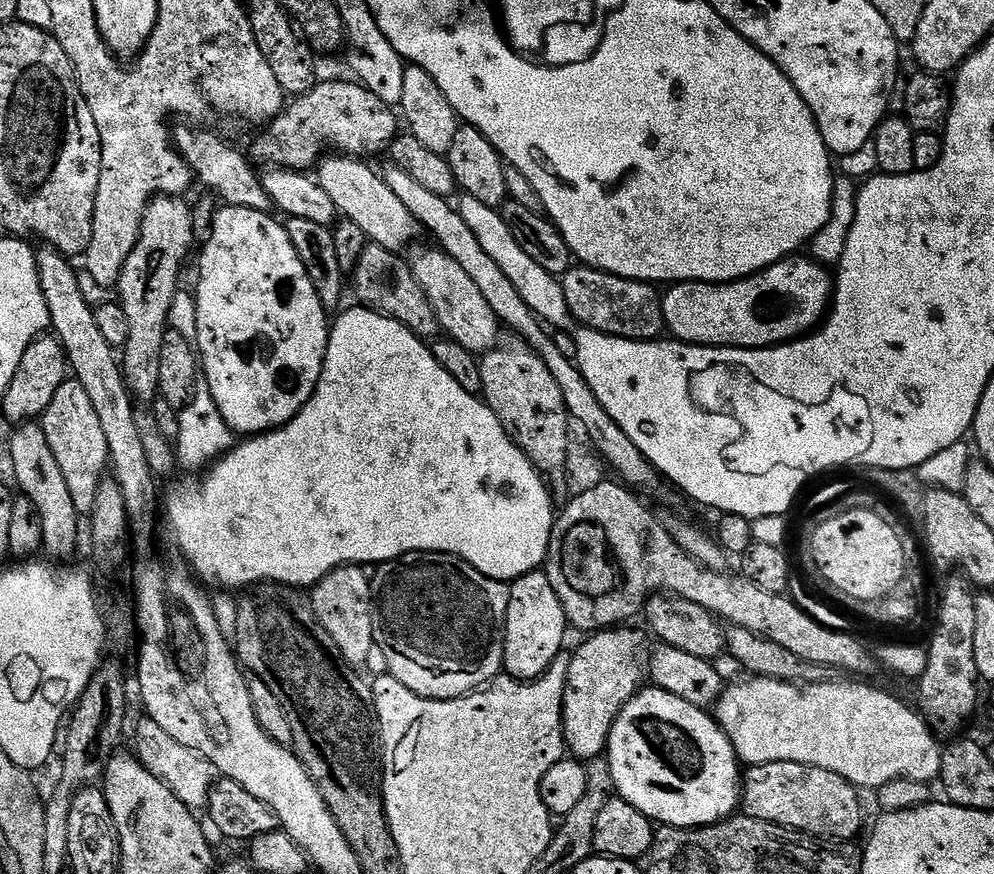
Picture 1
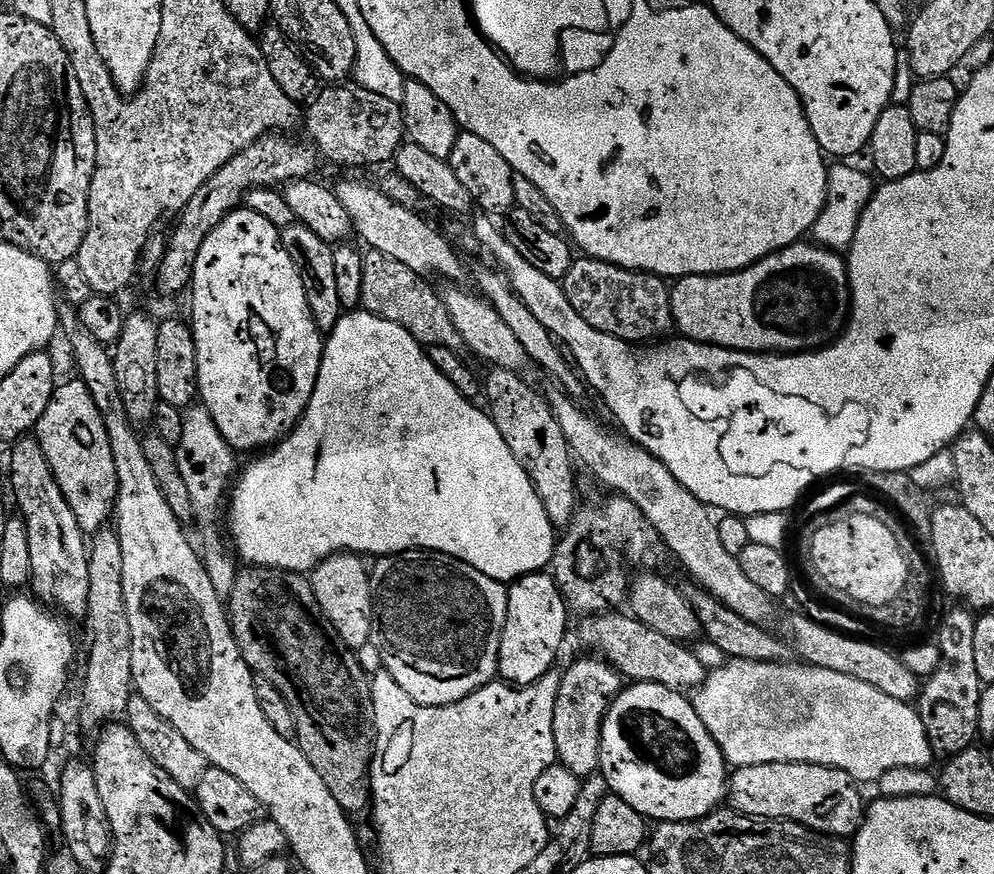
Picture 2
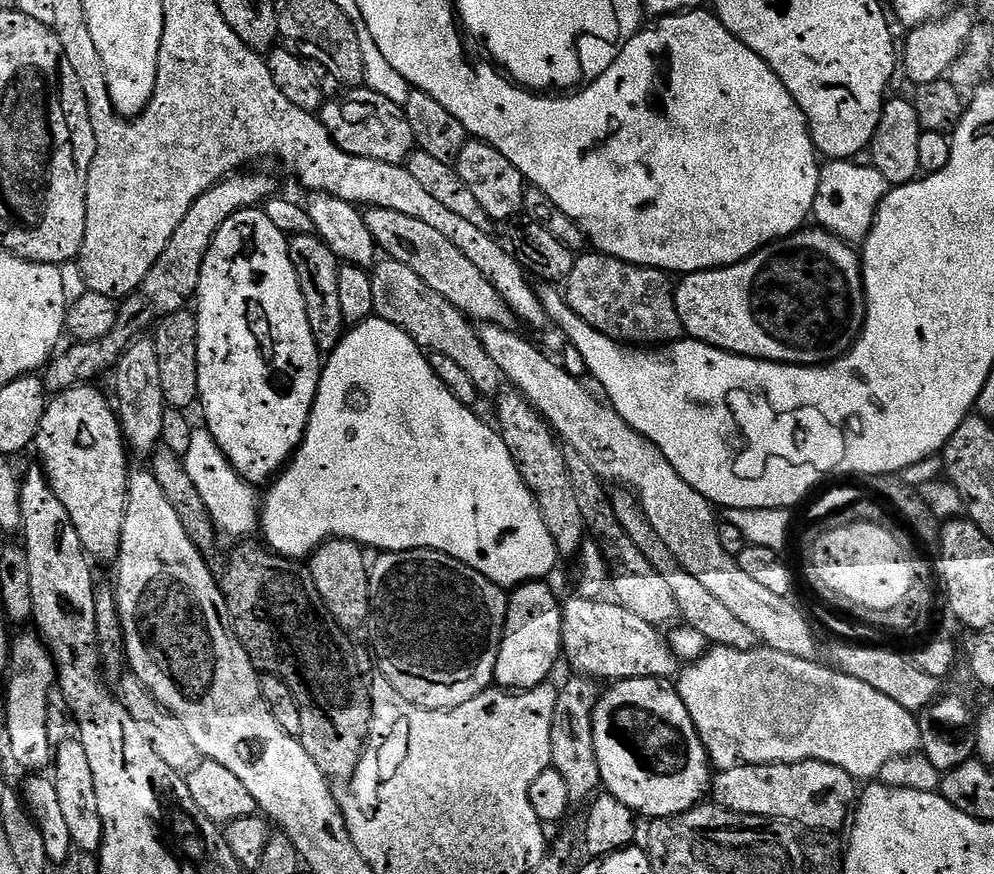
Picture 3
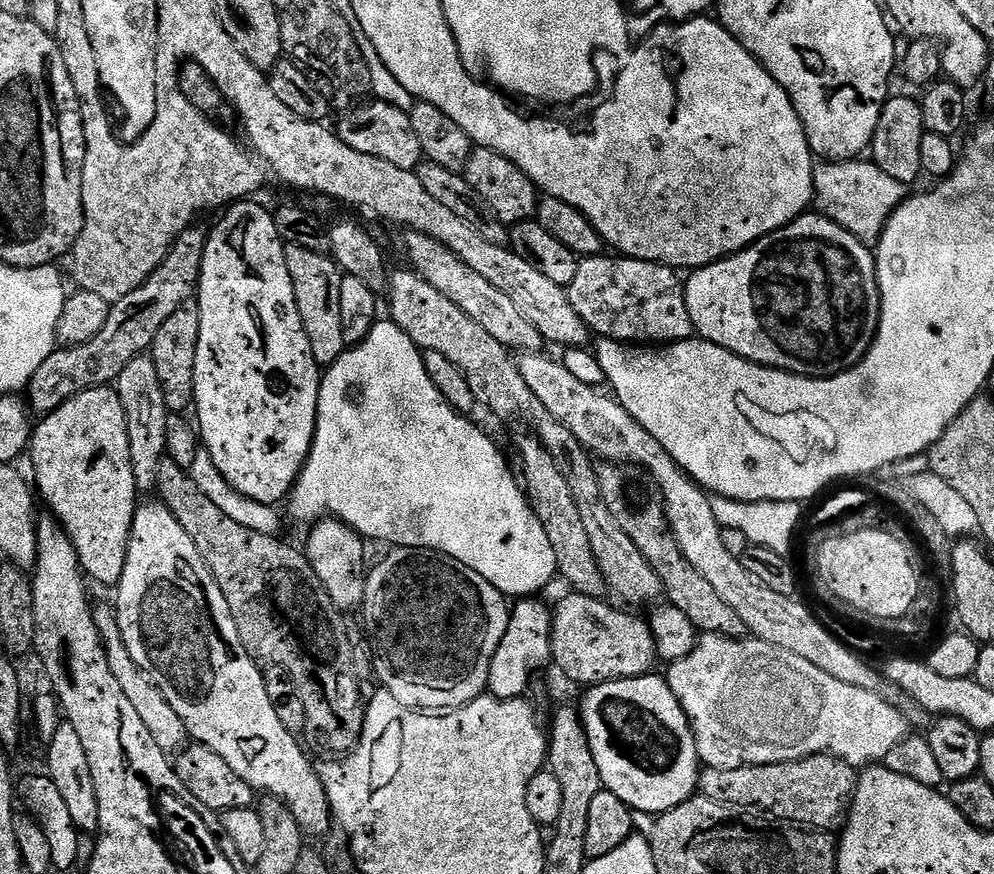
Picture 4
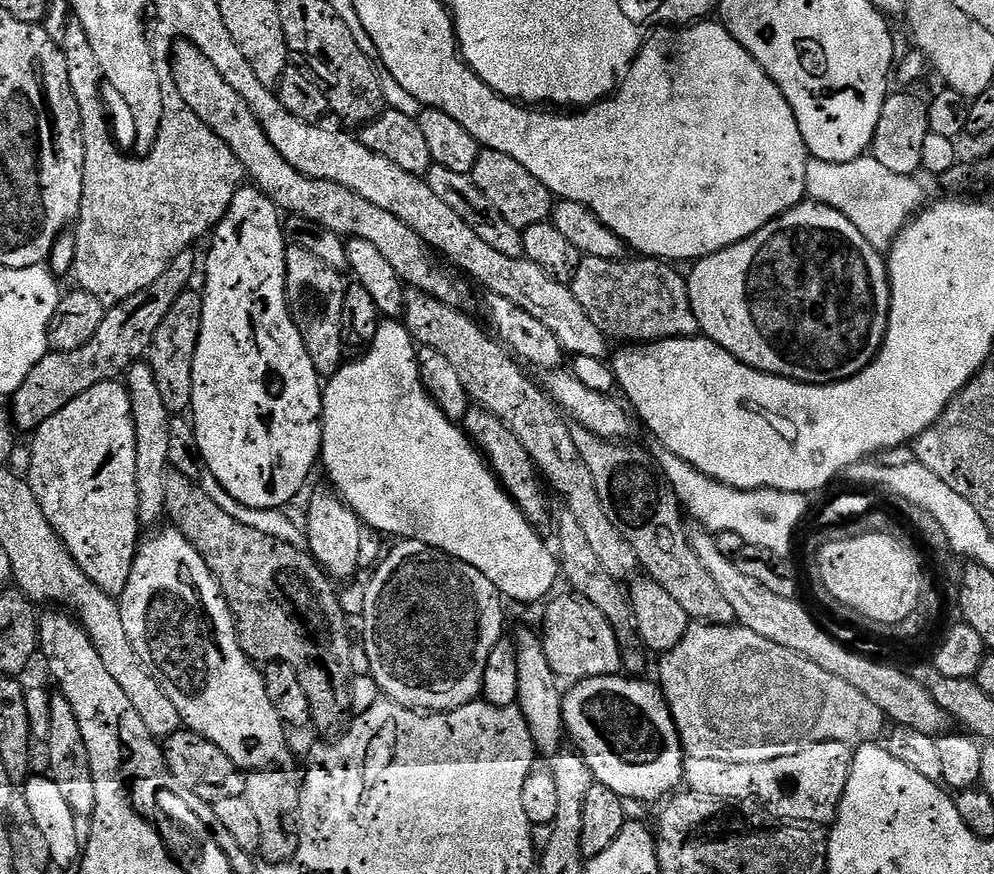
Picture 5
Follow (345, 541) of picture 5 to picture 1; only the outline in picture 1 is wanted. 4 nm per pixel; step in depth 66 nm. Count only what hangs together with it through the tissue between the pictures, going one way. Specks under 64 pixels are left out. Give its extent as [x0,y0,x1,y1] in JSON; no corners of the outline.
[310,564,376,666]

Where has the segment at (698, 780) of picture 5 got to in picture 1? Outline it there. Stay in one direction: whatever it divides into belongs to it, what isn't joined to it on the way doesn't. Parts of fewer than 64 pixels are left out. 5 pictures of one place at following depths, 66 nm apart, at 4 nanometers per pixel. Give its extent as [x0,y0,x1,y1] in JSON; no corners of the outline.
[742,762,864,842]

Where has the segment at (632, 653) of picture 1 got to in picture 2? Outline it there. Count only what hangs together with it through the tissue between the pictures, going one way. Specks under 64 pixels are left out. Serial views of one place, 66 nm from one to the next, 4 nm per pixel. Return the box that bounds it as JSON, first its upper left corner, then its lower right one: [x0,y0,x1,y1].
[554,659,626,778]

